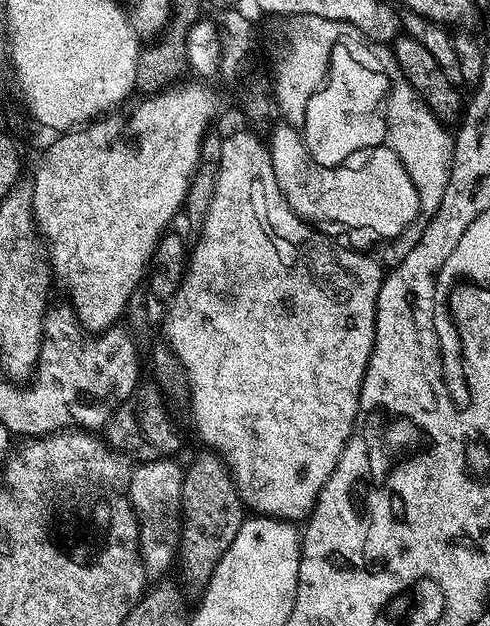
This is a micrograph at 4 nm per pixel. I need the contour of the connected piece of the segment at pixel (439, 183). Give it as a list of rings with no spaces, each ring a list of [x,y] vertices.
[[[397,77],[392,80],[389,98],[386,101],[386,130],[389,145],[404,163],[419,199],[419,213],[416,220],[398,240],[400,256],[409,254],[415,244],[419,243],[427,223],[434,217],[435,211],[443,201],[443,194],[450,179],[450,169],[453,166],[455,144],[454,136],[446,129],[448,128],[444,122],[438,120],[404,78]]]

